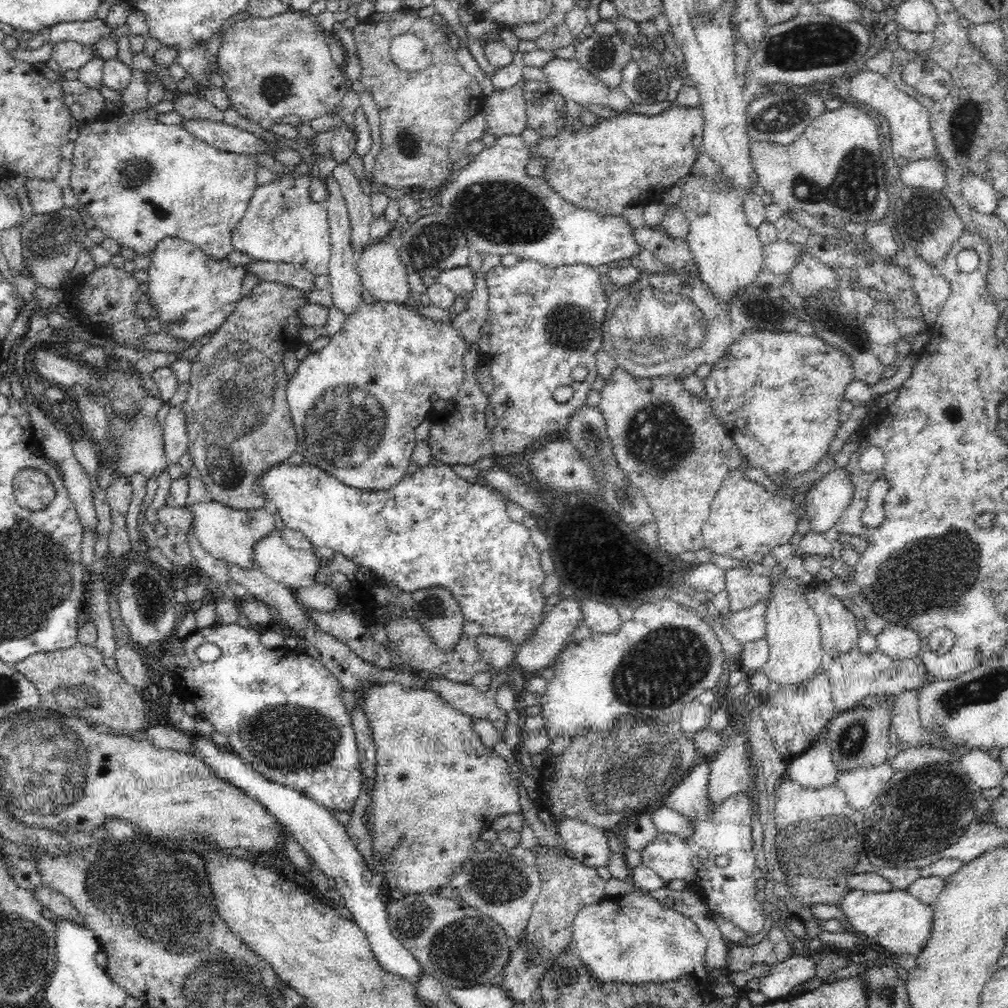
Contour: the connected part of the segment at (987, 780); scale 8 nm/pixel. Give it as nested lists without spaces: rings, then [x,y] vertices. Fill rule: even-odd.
[[[970,749],[960,760],[962,770],[981,789],[1001,787],[1005,775],[1002,763],[982,749]]]

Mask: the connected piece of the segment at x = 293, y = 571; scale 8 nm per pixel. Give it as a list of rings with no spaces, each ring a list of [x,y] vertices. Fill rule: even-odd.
[[[274,514],[273,520],[276,530],[272,530],[272,534],[268,534],[266,538],[260,538],[260,542],[256,542],[256,546],[254,546],[252,558],[256,561],[256,566],[274,582],[279,582],[293,590],[308,588],[308,586],[316,584],[316,574],[320,570],[321,556],[314,551],[294,550],[288,546],[281,537],[281,530],[284,528],[282,518]]]

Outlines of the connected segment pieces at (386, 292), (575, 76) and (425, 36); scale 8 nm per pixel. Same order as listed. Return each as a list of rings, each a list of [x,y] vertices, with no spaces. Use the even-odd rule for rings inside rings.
[[[385,240],[372,242],[372,245],[358,257],[357,268],[363,291],[368,291],[375,301],[405,305],[406,302],[410,302],[410,298],[417,298],[411,292],[408,283],[408,273],[410,272],[407,272],[407,267],[401,262],[396,248],[387,244]]]
[[[554,57],[541,69],[545,80],[557,93],[578,104],[599,104],[610,106],[616,112],[629,112],[629,106],[633,103],[620,87],[608,88],[575,58]]]
[[[406,8],[390,13],[388,20],[384,22],[373,24],[360,22],[353,28],[354,41],[362,65],[359,80],[375,100],[381,122],[379,126],[381,147],[371,171],[373,185],[385,184],[396,190],[402,190],[406,186],[421,186],[431,190],[440,186],[452,173],[448,148],[454,138],[454,132],[462,126],[463,122],[470,120],[482,110],[486,96],[479,85],[479,78],[473,73],[466,72],[454,57],[446,31],[452,31],[452,28],[444,21],[436,24],[430,17],[419,16],[418,10]],[[404,34],[414,34],[422,38],[431,49],[431,63],[423,71],[406,72],[391,60],[390,44],[396,36]]]

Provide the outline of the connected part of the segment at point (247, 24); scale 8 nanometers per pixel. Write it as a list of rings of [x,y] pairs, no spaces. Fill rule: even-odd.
[[[290,9],[268,18],[234,22],[224,34],[216,58],[231,108],[262,129],[269,130],[283,116],[299,116],[305,122],[320,118],[351,89],[344,69],[332,59],[324,31],[304,11]]]

